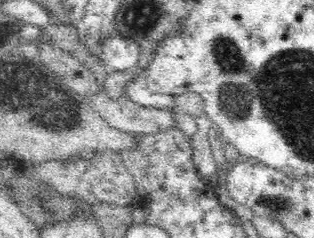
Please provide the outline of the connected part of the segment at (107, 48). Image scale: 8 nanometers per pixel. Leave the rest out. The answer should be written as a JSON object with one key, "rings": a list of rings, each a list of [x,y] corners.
{"rings":[[[115,33],[104,40],[101,63],[110,71],[134,71],[137,70],[140,44],[131,38],[124,38]]]}

